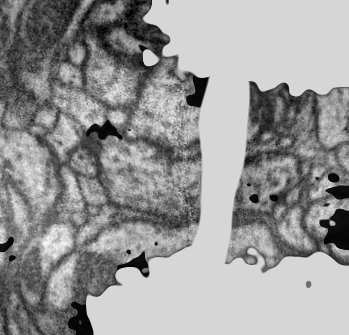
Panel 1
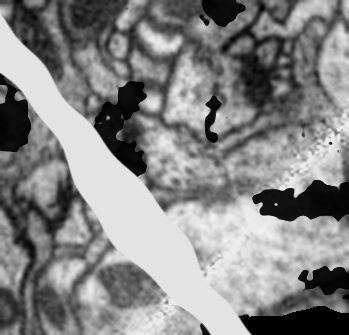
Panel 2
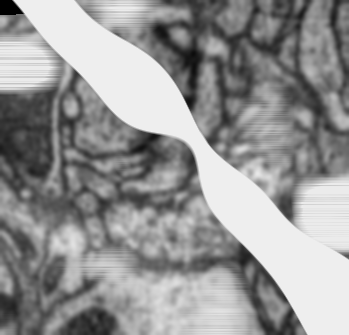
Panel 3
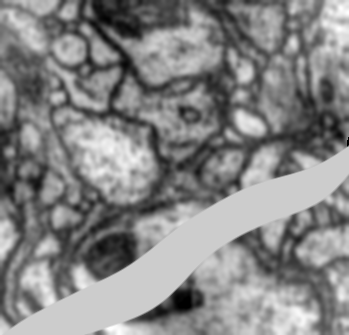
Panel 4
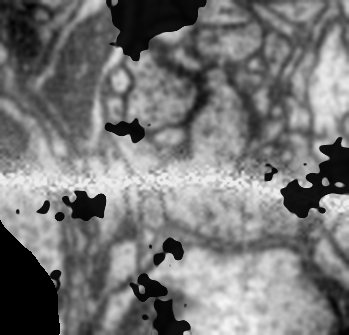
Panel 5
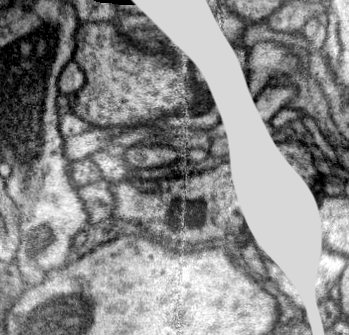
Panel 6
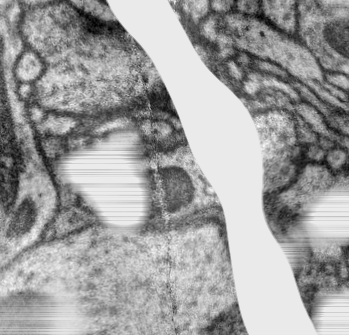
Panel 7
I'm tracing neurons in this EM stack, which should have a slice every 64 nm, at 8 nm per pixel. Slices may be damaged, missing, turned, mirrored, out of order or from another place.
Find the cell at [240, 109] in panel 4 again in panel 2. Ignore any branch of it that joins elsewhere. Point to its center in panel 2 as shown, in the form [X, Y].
[283, 88]

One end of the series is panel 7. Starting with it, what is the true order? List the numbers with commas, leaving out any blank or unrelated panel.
7, 6, 3, 5, 1, 2, 4

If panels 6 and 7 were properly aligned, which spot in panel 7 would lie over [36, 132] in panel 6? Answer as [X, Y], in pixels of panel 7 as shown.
[5, 120]

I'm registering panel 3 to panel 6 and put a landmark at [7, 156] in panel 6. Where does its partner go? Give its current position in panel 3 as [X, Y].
[21, 184]

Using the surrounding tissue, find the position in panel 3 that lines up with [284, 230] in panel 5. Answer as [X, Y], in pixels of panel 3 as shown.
[220, 248]

